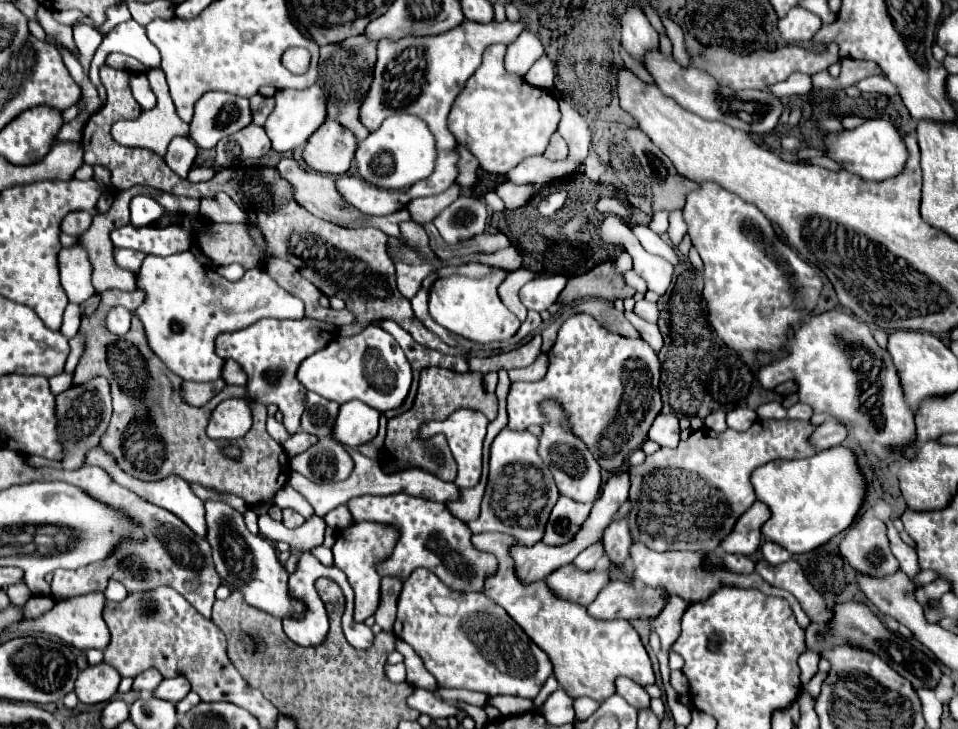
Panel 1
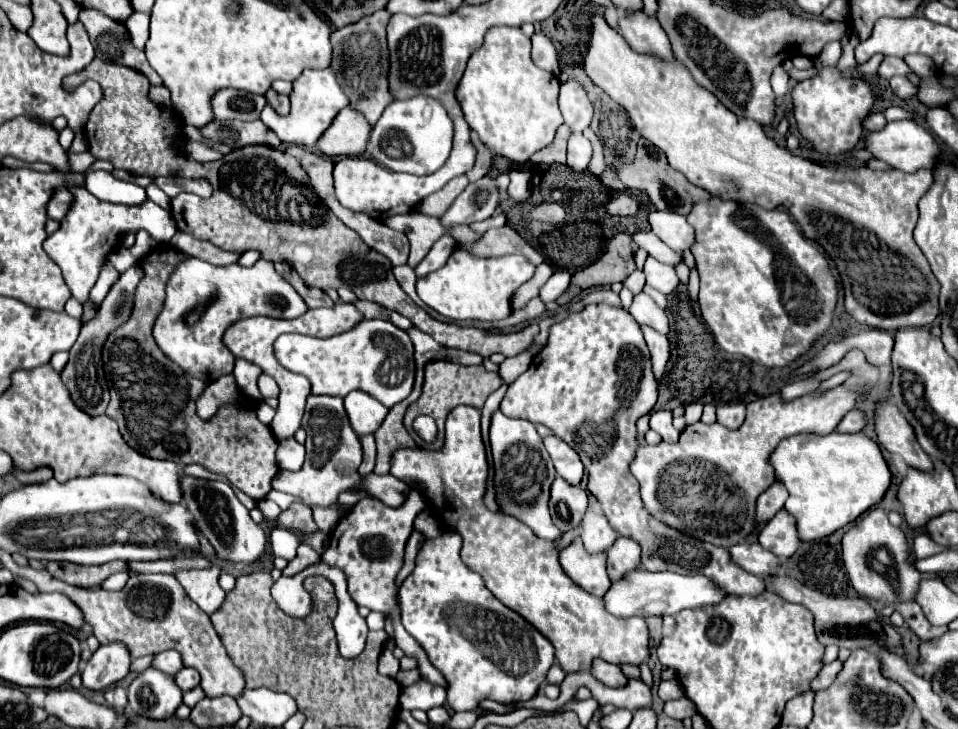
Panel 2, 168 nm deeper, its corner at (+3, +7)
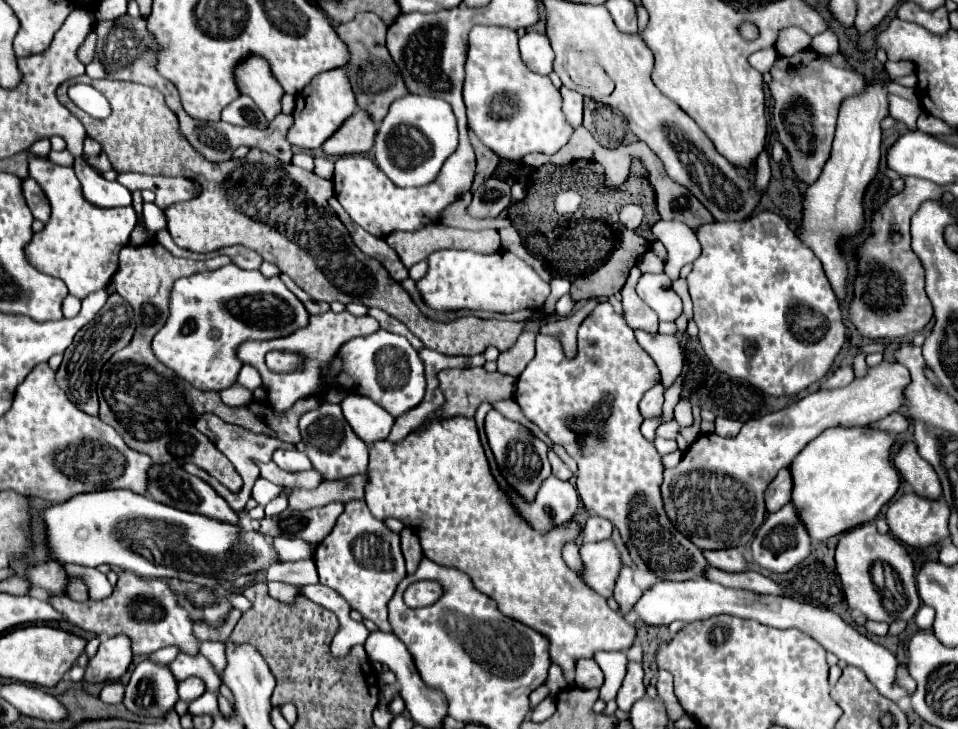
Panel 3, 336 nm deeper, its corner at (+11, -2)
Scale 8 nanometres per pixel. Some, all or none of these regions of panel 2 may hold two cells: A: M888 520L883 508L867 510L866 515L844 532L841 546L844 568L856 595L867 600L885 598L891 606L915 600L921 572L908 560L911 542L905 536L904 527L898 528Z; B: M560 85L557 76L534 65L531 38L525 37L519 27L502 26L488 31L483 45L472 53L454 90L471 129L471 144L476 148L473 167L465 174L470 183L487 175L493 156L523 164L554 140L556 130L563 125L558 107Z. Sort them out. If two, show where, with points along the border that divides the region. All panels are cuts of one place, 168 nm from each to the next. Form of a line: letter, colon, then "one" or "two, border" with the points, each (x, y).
A: one
B: two, border (471, 132), (473, 131), (477, 135), (479, 140), (493, 155)

